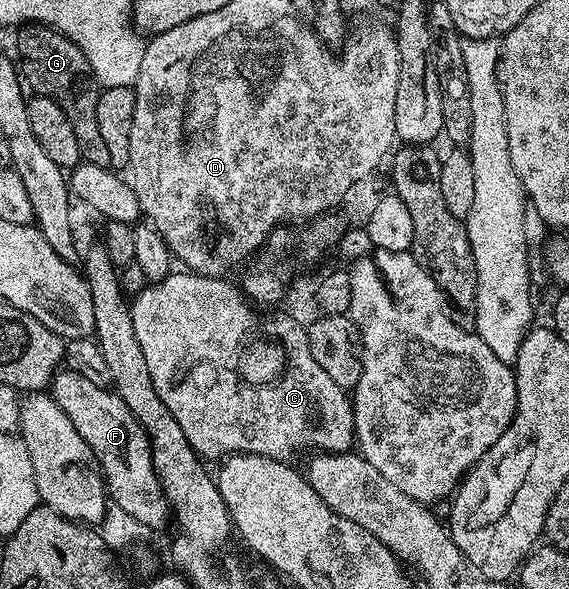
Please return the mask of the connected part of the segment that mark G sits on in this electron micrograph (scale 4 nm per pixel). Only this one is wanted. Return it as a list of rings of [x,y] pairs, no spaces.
[[[31,25],[21,32],[19,43],[19,71],[24,84],[36,96],[53,99],[67,114],[76,132],[81,159],[92,165],[104,166],[109,162],[109,151],[97,122],[97,101],[101,87],[92,71],[88,57],[75,43],[50,26]]]

